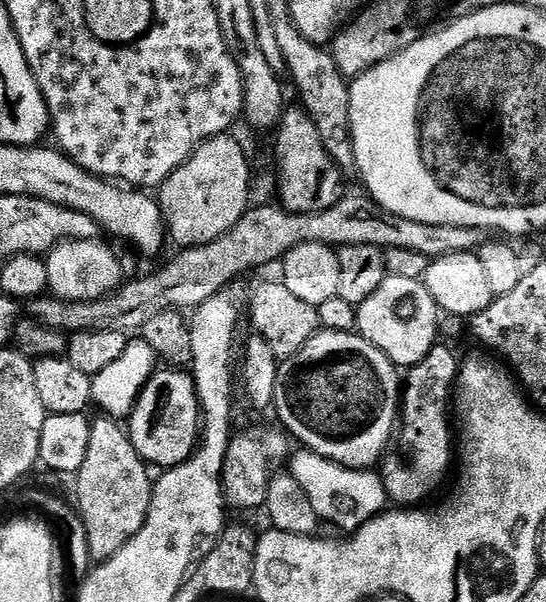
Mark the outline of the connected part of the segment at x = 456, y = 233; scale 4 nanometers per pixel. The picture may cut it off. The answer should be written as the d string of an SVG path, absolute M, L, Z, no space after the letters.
M368 195L361 197L342 196L327 211L314 213L291 213L280 204L257 205L246 209L239 223L219 239L206 245L190 245L180 250L174 261L169 261L158 273L141 277L138 281L126 280L124 284L90 301L61 301L46 295L34 297L28 302L27 313L35 321L66 335L79 331L123 331L136 334L147 319L166 313L168 309L192 311L198 309L211 295L228 289L236 277L261 269L264 265L276 266L289 252L303 243L319 243L340 247L343 245L370 245L387 250L404 247L428 257L442 257L456 253L472 253L483 244L482 230L475 227L451 227L439 223L415 223L415 219L403 219L387 211Z

